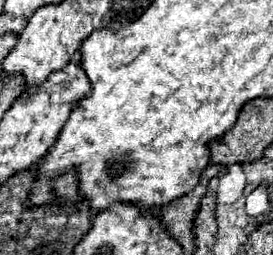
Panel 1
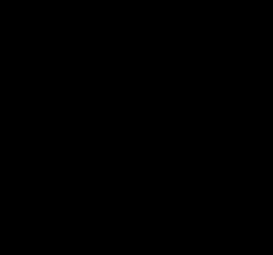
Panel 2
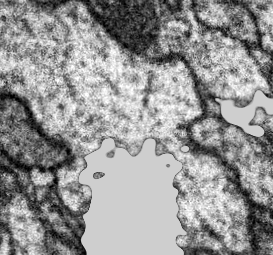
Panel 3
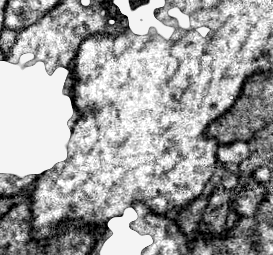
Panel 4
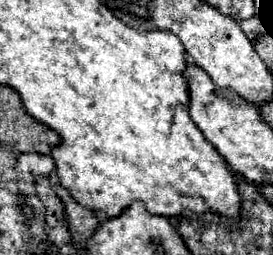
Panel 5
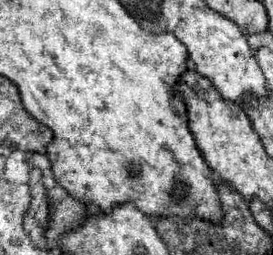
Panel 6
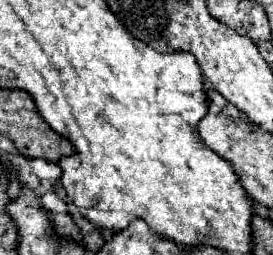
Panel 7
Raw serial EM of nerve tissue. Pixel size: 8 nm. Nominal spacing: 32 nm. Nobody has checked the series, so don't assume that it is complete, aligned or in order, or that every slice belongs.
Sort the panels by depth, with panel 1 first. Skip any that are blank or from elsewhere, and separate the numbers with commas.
1, 6, 5, 4, 7, 3

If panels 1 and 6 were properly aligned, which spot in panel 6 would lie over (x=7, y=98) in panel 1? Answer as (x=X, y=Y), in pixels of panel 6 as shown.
(x=252, y=111)

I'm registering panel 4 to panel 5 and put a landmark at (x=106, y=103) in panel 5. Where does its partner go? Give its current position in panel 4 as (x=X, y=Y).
(x=159, y=98)

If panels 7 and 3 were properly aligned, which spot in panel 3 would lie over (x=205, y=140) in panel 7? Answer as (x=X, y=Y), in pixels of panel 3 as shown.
(x=197, y=141)

